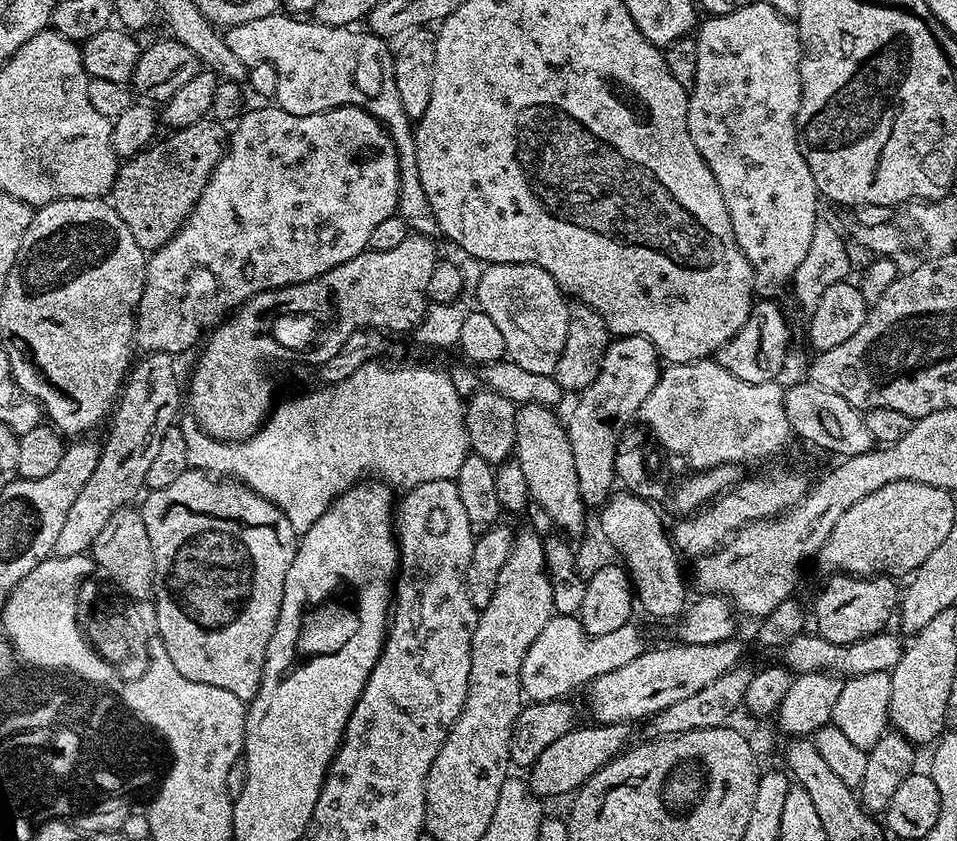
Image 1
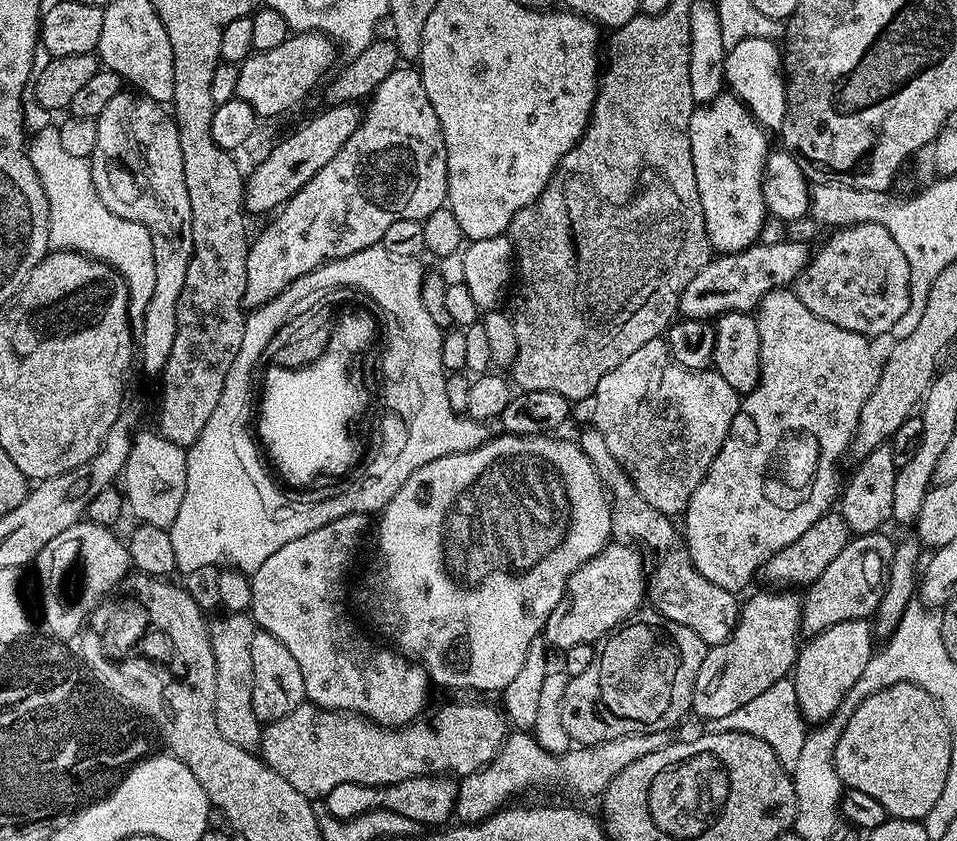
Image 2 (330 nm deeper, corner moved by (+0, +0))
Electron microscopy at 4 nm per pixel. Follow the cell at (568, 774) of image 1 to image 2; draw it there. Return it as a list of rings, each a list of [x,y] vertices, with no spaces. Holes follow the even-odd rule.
[[[792,590],[764,591],[768,592],[756,592],[748,601],[744,600],[739,605],[739,620],[732,630],[732,635],[721,644],[711,645],[702,658],[702,666],[698,666],[698,678],[694,678],[691,711],[697,712],[705,722],[726,718],[726,714],[734,714],[738,706],[746,706],[746,702],[758,698],[762,690],[770,690],[774,682],[785,679],[796,663],[801,597],[795,596],[792,593],[795,591]]]

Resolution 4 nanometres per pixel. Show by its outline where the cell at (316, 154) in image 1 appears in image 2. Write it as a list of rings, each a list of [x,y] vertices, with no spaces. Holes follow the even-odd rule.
[[[401,66],[392,71],[390,78],[385,78],[382,84],[378,86],[378,90],[374,90],[372,95],[368,97],[366,111],[363,113],[358,130],[354,130],[354,134],[350,134],[350,138],[346,138],[346,144],[342,146],[342,150],[338,150],[338,154],[334,154],[334,158],[330,158],[330,162],[326,162],[326,166],[322,166],[322,170],[318,170],[318,174],[314,174],[314,178],[310,178],[310,182],[306,182],[306,186],[302,186],[302,190],[298,190],[298,194],[294,194],[284,203],[284,207],[269,219],[273,220],[257,236],[255,233],[254,239],[249,243],[248,257],[246,258],[245,309],[260,308],[266,302],[273,300],[282,290],[286,290],[286,286],[290,286],[290,282],[310,274],[321,264],[329,264],[332,260],[346,258],[358,250],[377,247],[383,241],[388,227],[394,222],[398,222],[398,218],[427,220],[430,214],[434,214],[434,210],[445,207],[447,198],[446,146],[442,138],[438,114],[434,114],[434,106],[430,106],[430,98],[426,98],[426,86],[422,86],[419,71],[412,66]]]

